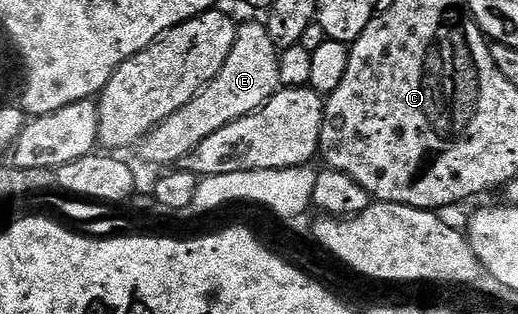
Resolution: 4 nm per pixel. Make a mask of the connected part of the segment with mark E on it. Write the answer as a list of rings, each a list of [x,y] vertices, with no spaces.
[[[241,23],[236,29],[234,46],[230,50],[230,58],[226,58],[226,66],[218,70],[216,77],[201,88],[189,104],[170,114],[170,118],[166,118],[140,141],[138,151],[141,158],[148,164],[179,165],[180,160],[186,158],[190,150],[206,142],[214,130],[222,130],[222,126],[258,111],[282,87],[278,78],[279,57],[280,52],[274,42],[270,42],[270,34],[263,23]]]

